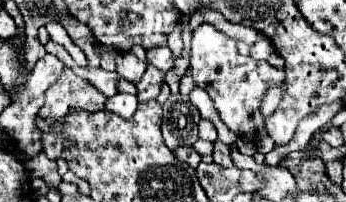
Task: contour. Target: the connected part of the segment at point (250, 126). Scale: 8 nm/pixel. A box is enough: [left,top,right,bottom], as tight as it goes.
[190,23,284,143]

